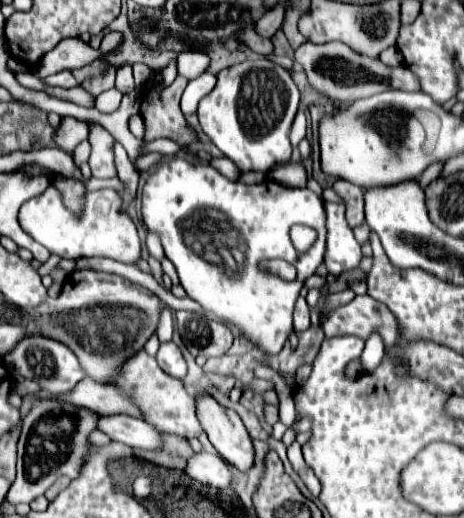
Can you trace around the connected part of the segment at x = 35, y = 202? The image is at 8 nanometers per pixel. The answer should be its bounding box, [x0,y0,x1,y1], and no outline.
[19,186,141,264]

